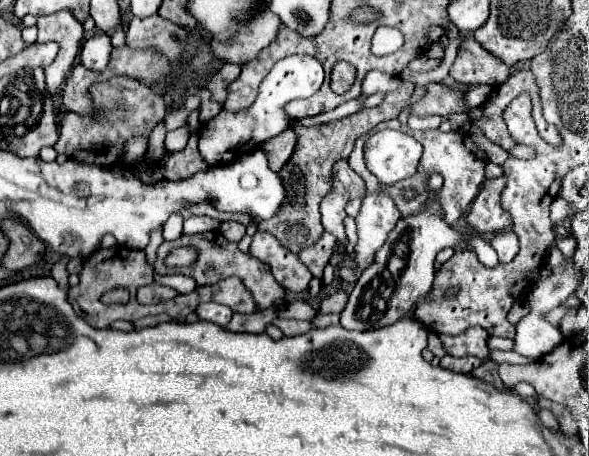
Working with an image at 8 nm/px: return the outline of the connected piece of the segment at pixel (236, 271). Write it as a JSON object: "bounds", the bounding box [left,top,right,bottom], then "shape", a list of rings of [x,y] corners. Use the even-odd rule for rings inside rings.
{"bounds":[154,231,284,309],"shape":[[[208,231],[208,233],[198,233],[198,235],[182,235],[180,239],[176,241],[164,241],[160,247],[158,247],[158,259],[156,259],[156,265],[154,269],[162,275],[172,275],[172,273],[184,273],[188,277],[192,277],[194,281],[198,281],[198,285],[212,285],[212,283],[218,283],[226,277],[240,277],[242,283],[248,287],[248,291],[254,295],[254,301],[258,305],[258,309],[266,309],[270,307],[274,301],[278,299],[284,299],[284,287],[274,279],[270,267],[266,267],[266,263],[254,259],[252,255],[246,255],[238,249],[236,243],[230,243],[224,239],[224,235],[220,231]],[[178,247],[192,247],[198,251],[198,257],[196,261],[190,265],[190,267],[166,267],[164,259],[168,257],[168,253],[172,253],[174,249]]]}

